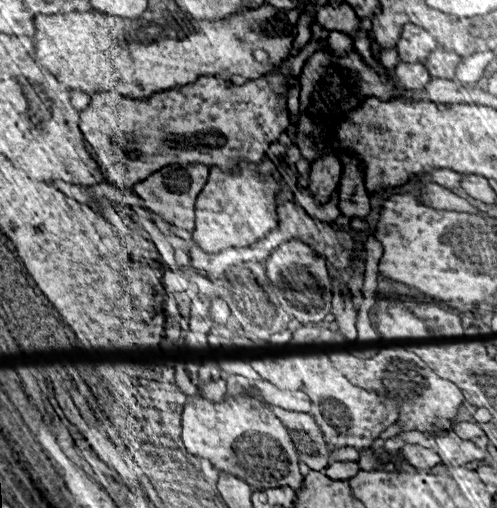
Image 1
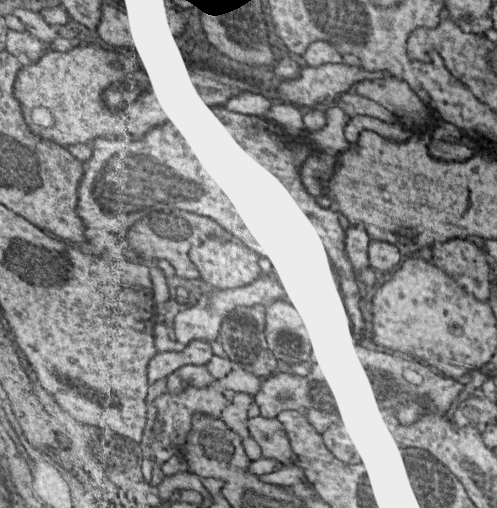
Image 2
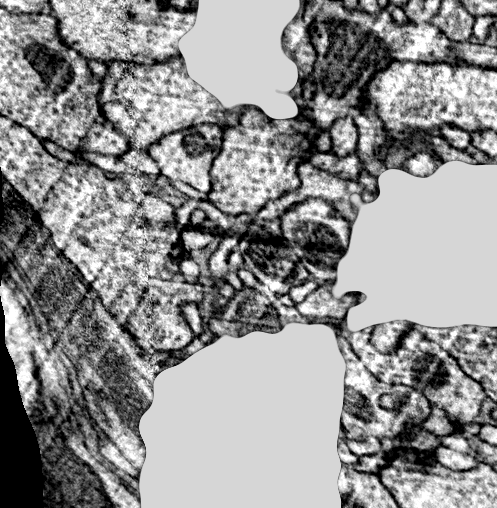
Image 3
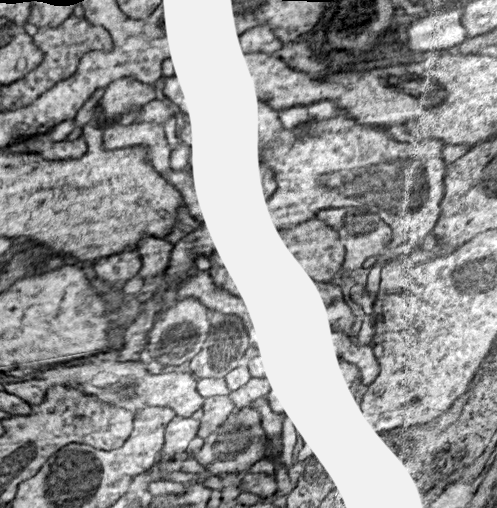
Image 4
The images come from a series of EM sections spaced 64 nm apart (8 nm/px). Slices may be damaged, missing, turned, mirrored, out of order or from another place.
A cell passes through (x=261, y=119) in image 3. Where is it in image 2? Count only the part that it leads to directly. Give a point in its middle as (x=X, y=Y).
(x=227, y=265)

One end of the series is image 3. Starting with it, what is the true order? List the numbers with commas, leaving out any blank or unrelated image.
3, 1, 4, 2

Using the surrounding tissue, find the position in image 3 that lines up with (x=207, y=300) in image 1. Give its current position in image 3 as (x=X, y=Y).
(x=224, y=256)

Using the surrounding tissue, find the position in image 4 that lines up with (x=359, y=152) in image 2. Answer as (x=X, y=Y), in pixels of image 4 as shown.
(x=157, y=165)

